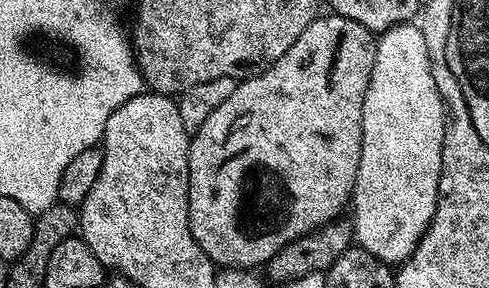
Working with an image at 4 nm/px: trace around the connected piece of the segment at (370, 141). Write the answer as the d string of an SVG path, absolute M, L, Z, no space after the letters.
M414 22L398 23L396 27L382 32L375 45L373 73L369 77L369 89L365 93L363 106L361 161L353 196L354 242L383 263L402 265L415 252L433 221L439 200L441 157L446 132L443 98L441 93L437 93L437 85L433 85L433 69L429 49L425 49L425 37L421 37L421 29Z

